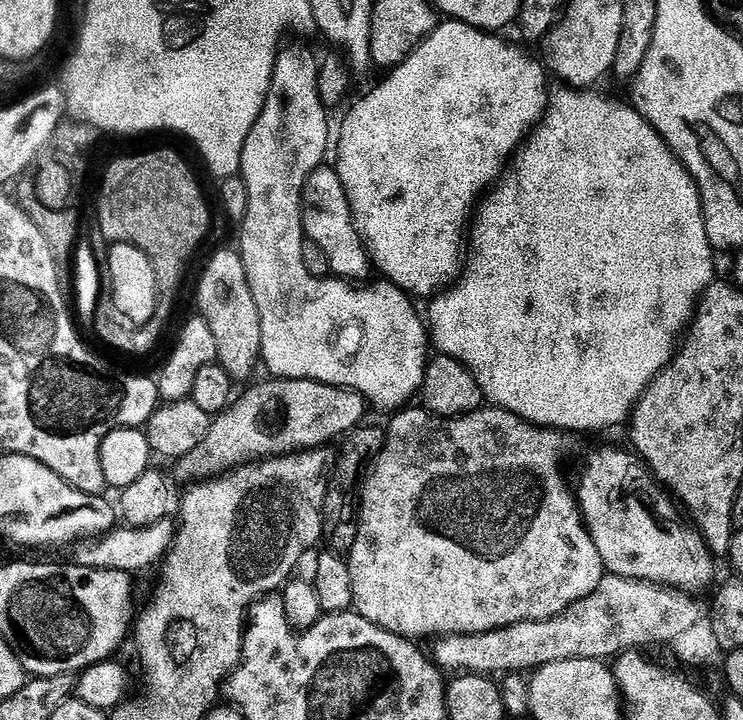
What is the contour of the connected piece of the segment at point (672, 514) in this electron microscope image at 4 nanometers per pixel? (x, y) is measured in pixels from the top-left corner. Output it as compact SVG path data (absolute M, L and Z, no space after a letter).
M600 448L590 453L588 465L580 476L580 489L577 487L574 492L584 526L605 569L627 580L644 580L647 584L700 594L696 592L702 591L712 580L714 557L708 545L703 536L680 521L673 497L647 467L628 452Z

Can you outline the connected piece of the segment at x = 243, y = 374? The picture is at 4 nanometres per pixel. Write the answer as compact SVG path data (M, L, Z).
M239 251L216 252L205 266L204 277L200 280L199 315L208 323L210 330L214 330L219 364L233 381L246 379L255 370L256 364L258 368L261 363L262 326Z

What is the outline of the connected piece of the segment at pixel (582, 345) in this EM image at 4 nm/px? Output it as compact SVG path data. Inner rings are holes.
M572 86L562 88L557 96L555 93L551 97L543 121L525 139L506 175L479 205L470 232L472 261L469 264L467 261L455 286L431 297L429 304L432 305L428 308L428 316L426 312L426 320L435 351L466 365L489 405L503 408L521 420L549 430L600 432L603 428L618 427L623 420L625 423L643 392L671 362L682 333L693 319L700 297L714 282L715 276L712 275L716 272L716 264L712 261L714 249L704 225L700 189L687 168L678 163L664 139L656 135L652 125L631 103L611 104L596 92L576 92L580 90Z

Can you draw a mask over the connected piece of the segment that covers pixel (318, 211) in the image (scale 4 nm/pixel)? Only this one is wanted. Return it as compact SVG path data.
M321 166L308 179L306 189L306 207L304 209L304 235L311 243L326 250L330 258L331 275L349 282L364 282L374 272L372 257L368 254L368 245L360 237L356 228L356 219L352 216L350 198L342 184L342 178L335 167Z

